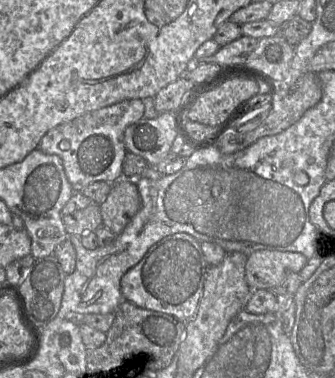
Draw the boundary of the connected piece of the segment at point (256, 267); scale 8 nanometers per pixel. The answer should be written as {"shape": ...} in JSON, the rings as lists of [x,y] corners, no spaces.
{"shape":[[[258,250],[247,256],[246,281],[254,289],[273,289],[291,273],[300,273],[307,258],[298,252]]]}

